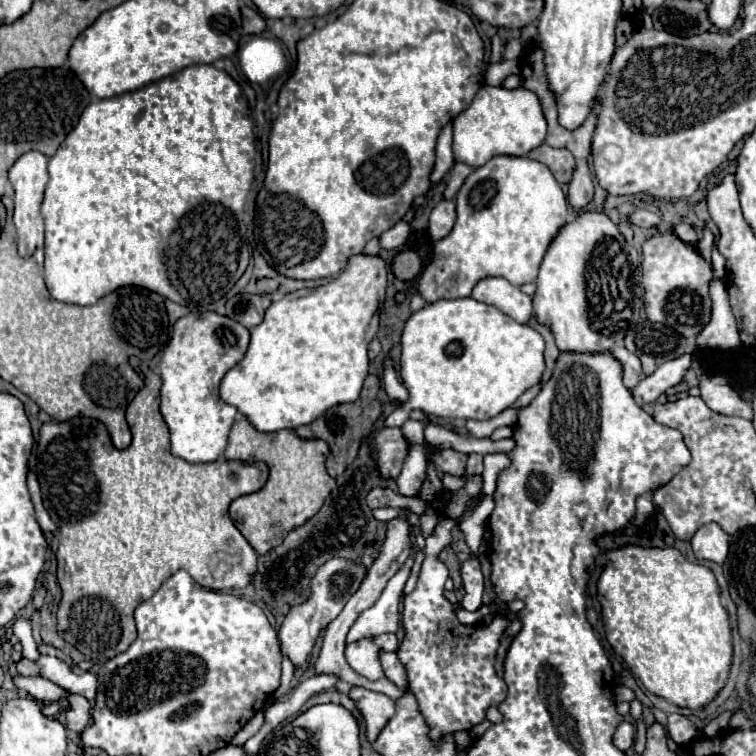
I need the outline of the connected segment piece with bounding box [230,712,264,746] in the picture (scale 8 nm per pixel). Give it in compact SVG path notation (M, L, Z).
M258 712L238 734L236 734L236 738L232 738L232 746L242 746L248 738L252 738L258 730L260 730L260 726L262 726L262 722L264 722L264 714L262 712Z

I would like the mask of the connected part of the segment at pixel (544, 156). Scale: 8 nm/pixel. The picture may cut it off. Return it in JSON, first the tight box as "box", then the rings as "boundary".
{"box":[528,144,576,184],"boundary":[[[542,144],[534,148],[528,154],[528,158],[546,164],[548,170],[552,170],[552,176],[556,178],[558,184],[568,184],[572,180],[572,172],[576,170],[574,156],[564,148],[552,148],[548,144]]]}

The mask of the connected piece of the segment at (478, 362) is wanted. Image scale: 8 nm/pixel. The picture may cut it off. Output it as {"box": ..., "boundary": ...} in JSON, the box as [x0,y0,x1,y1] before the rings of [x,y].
{"box":[385,298,544,427],"boundary":[[[474,298],[438,300],[414,312],[404,324],[400,366],[410,398],[385,419],[385,427],[402,427],[414,409],[438,418],[488,420],[540,382],[544,338],[532,326],[518,324]]]}

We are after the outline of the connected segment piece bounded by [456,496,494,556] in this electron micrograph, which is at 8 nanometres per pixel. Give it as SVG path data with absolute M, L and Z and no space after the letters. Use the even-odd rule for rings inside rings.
M482 496L480 506L470 516L464 516L464 518L456 520L456 524L464 532L466 544L468 544L468 548L470 548L470 552L474 556L478 556L478 548L480 548L480 544L484 540L488 516L492 514L492 510L494 510L494 500L490 496Z

